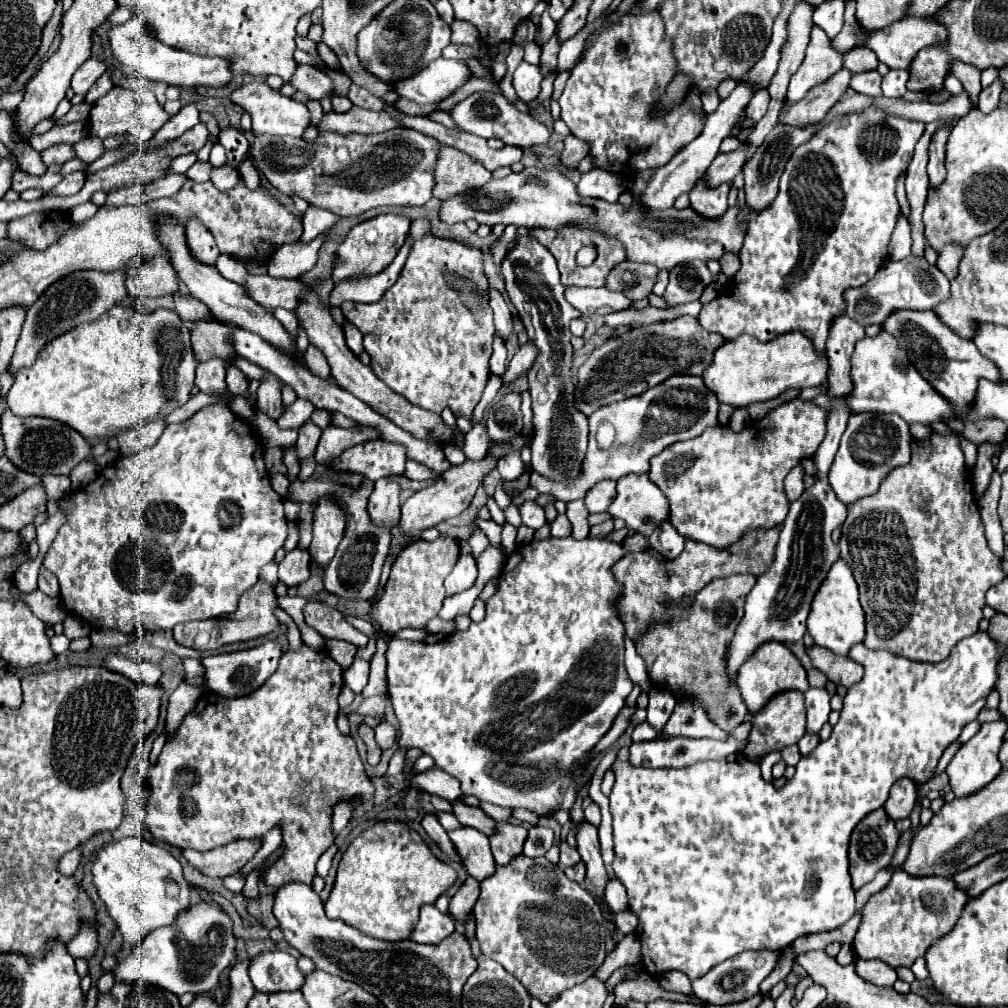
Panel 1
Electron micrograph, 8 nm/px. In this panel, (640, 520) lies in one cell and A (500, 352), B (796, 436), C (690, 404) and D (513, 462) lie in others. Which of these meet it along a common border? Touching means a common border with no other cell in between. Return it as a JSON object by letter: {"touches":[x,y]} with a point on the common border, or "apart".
{"A":"apart","B":{"touches":[662,493]},"C":{"touches":[632,474]},"D":"apart"}

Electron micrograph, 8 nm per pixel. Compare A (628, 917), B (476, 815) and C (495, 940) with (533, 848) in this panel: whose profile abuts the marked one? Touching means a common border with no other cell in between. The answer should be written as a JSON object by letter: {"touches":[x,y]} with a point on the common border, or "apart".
{"A":"apart","B":"apart","C":{"touches":[532,857]}}

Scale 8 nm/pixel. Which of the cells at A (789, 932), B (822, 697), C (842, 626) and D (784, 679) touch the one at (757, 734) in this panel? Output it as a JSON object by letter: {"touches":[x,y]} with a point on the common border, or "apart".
{"A":{"touches":[748,757]},"B":{"touches":[805,712]},"C":"apart","D":{"touches":[774,696]}}

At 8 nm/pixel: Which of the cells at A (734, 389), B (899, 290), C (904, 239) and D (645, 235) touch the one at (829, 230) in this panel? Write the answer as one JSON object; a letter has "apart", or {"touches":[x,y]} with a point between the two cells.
{"A":{"touches":[780,335]},"B":{"touches":[860,286]},"C":{"touches":[892,234]},"D":{"touches":[743,238]}}

